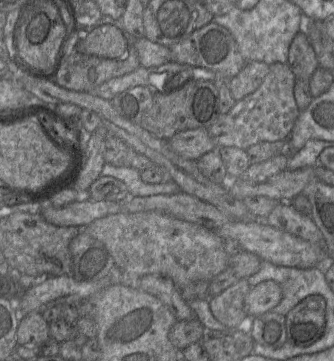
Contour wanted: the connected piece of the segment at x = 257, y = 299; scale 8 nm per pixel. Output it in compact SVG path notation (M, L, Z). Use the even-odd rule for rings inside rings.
M267 280L252 287L244 300L244 310L250 317L257 317L272 311L282 300L281 286Z

